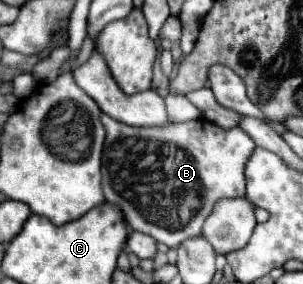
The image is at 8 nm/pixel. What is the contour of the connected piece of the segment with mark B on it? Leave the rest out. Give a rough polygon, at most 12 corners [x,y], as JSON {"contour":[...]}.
{"contour":[[208,119],[106,129],[102,191],[178,247],[242,197],[256,143]]}

